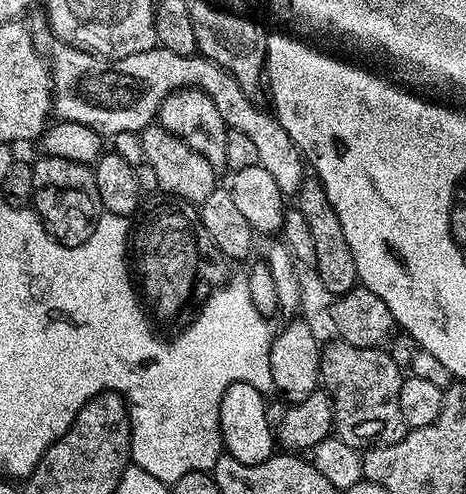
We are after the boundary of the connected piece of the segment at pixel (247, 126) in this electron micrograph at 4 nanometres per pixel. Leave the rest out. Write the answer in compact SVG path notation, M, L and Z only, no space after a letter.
M45 18L29 20L28 26L37 42L45 45L44 55L50 65L50 78L52 80L52 111L59 120L68 122L79 122L80 125L90 126L103 137L113 137L120 133L129 131L141 133L146 127L151 126L158 118L160 105L174 91L183 89L197 89L205 91L216 101L216 109L220 109L220 117L224 117L227 128L236 133L248 133L256 148L258 165L272 173L282 193L286 197L297 196L298 190L302 187L304 178L304 160L298 152L297 145L284 133L284 129L274 118L269 110L261 111L254 104L255 100L240 89L236 77L225 71L220 65L216 65L211 59L203 59L201 54L177 55L163 47L154 46L152 50L144 53L136 53L132 57L124 57L113 61L103 61L97 55L91 55L88 51L79 51L77 47L69 47L67 43L61 43L58 39L52 38L52 32Z

